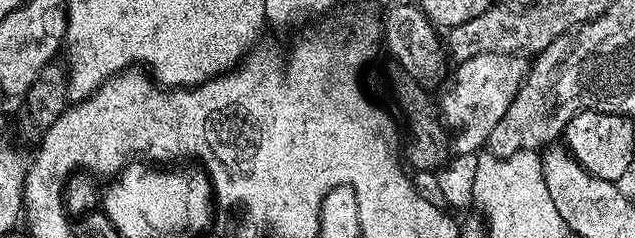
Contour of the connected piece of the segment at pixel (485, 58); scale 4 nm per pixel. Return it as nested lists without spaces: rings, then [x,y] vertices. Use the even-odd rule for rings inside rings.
[[[480,53],[456,68],[453,86],[439,99],[440,111],[451,134],[452,152],[476,154],[488,146],[491,131],[510,116],[513,100],[522,92],[521,84],[526,84],[531,65],[521,55]]]

